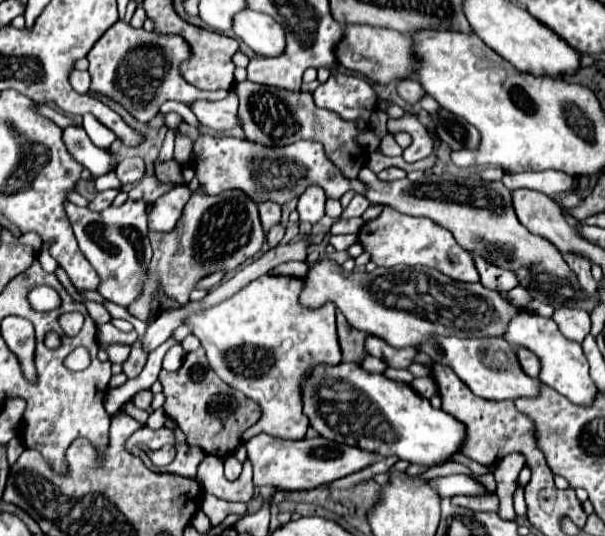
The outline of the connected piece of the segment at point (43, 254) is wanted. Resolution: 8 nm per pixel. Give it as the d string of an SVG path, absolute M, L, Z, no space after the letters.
M45 242L42 244L41 251L38 255L38 260L42 266L42 268L47 273L54 273L56 268L58 267L58 264L55 259L51 257L49 254L49 243Z

